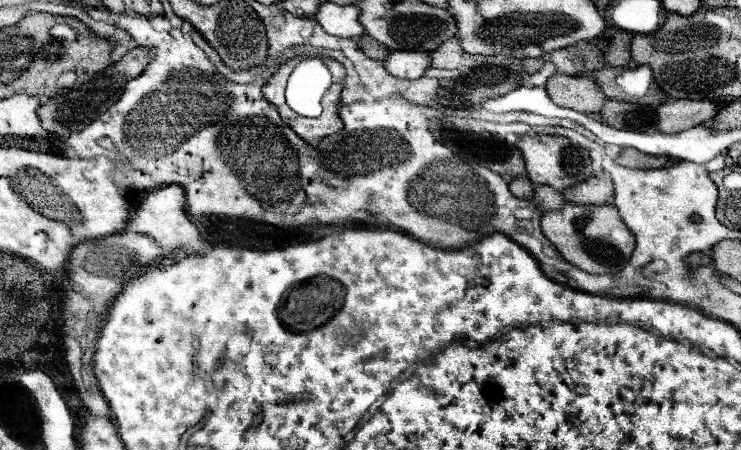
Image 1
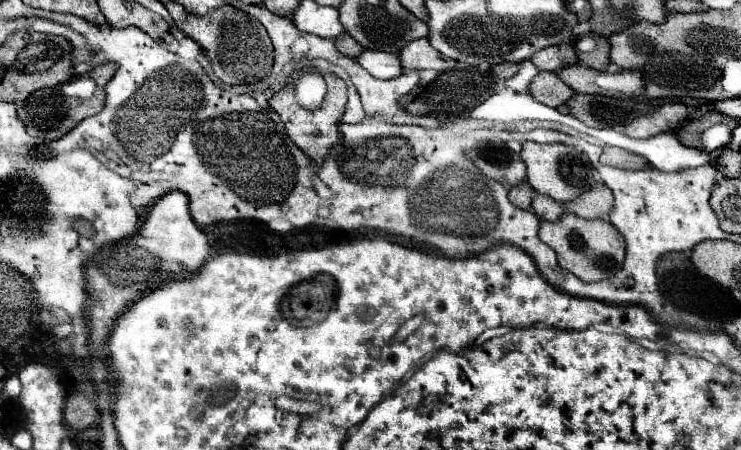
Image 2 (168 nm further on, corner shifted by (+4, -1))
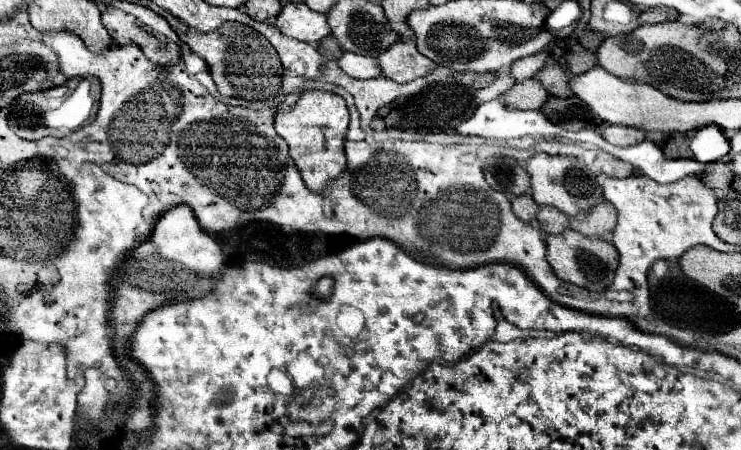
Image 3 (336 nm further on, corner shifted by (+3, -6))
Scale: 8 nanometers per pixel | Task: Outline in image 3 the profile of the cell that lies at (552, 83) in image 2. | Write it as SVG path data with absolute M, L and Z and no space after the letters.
M535 78L525 80L525 82L517 82L505 94L499 96L499 100L505 106L513 106L517 110L539 110L547 98L549 98L547 90Z

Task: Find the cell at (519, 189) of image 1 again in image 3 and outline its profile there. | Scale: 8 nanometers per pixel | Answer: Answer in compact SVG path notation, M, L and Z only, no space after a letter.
M515 196L511 200L513 204L513 212L523 220L523 222L533 222L535 220L535 214L539 210L537 202L531 198L531 196Z

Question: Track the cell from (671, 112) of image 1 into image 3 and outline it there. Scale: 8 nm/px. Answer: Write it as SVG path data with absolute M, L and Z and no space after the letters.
M605 126L603 130L603 138L609 142L609 144L615 144L615 146L631 146L631 144L637 144L643 140L643 130L637 130L637 128L627 128L627 126Z

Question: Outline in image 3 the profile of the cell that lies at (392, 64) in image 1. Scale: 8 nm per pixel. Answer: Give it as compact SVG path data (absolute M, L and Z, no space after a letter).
M343 52L337 60L337 66L351 78L377 78L381 76L381 68L373 56L361 56L353 52Z

